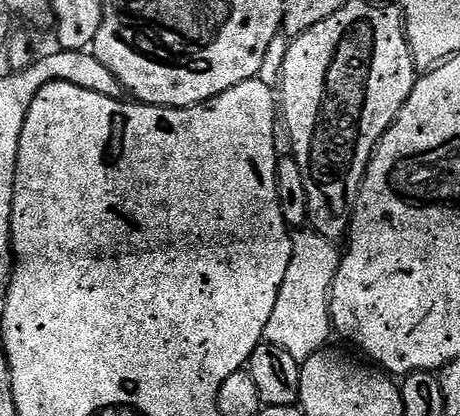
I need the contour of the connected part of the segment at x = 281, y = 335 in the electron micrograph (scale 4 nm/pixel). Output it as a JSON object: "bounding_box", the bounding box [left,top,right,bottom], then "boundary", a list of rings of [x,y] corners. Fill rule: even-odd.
{"bounding_box":[264,228,342,364],"boundary":[[[300,228],[292,234],[290,268],[286,268],[286,280],[282,280],[282,288],[278,288],[274,312],[266,323],[264,341],[290,352],[290,356],[302,364],[325,349],[329,345],[328,337],[334,334],[330,292],[342,257],[341,251],[336,251],[336,246],[333,239],[323,238],[311,228]]]}

